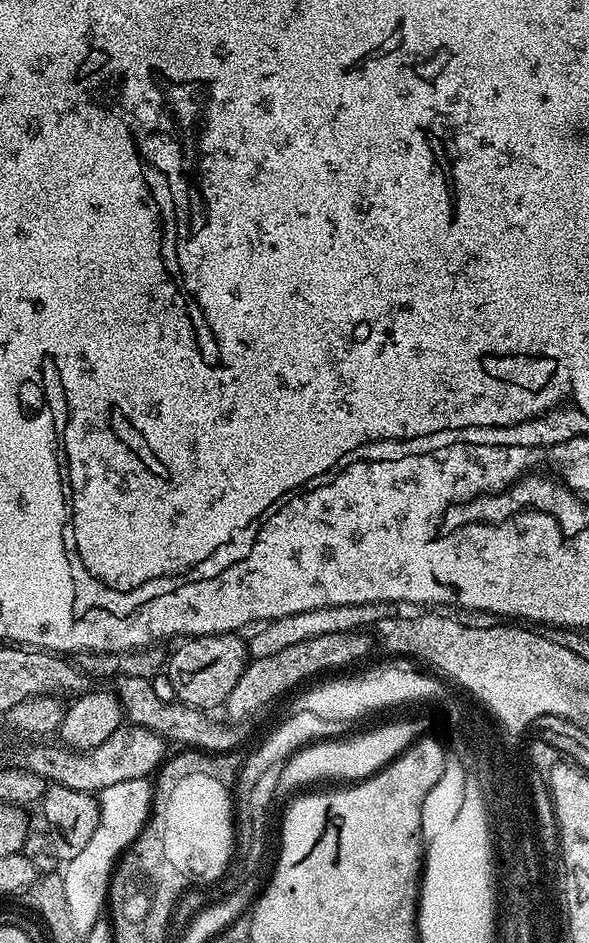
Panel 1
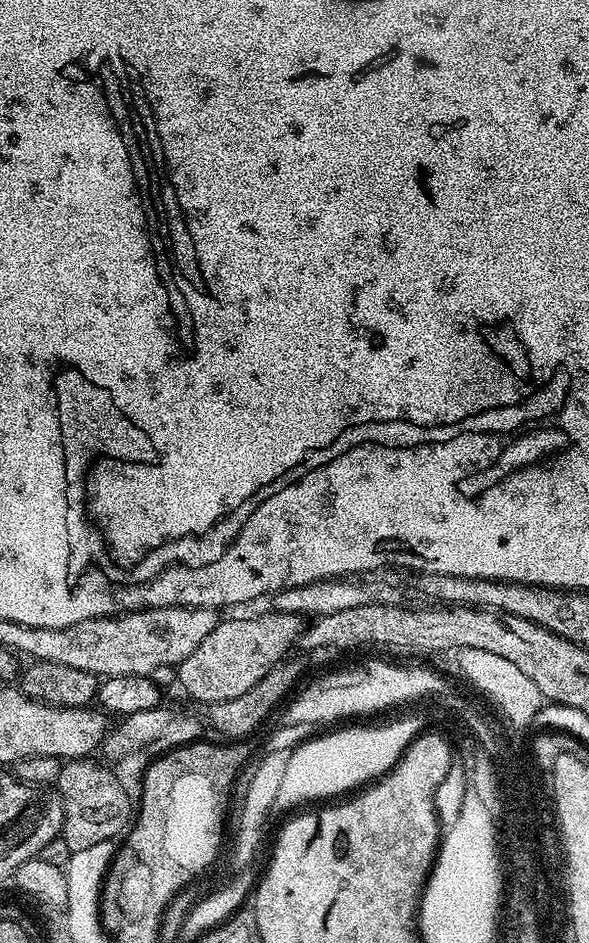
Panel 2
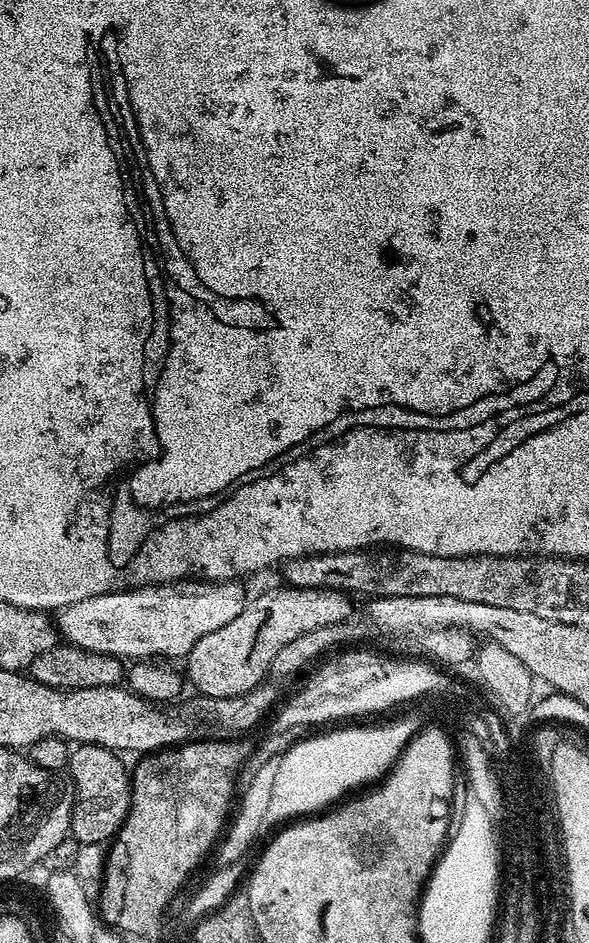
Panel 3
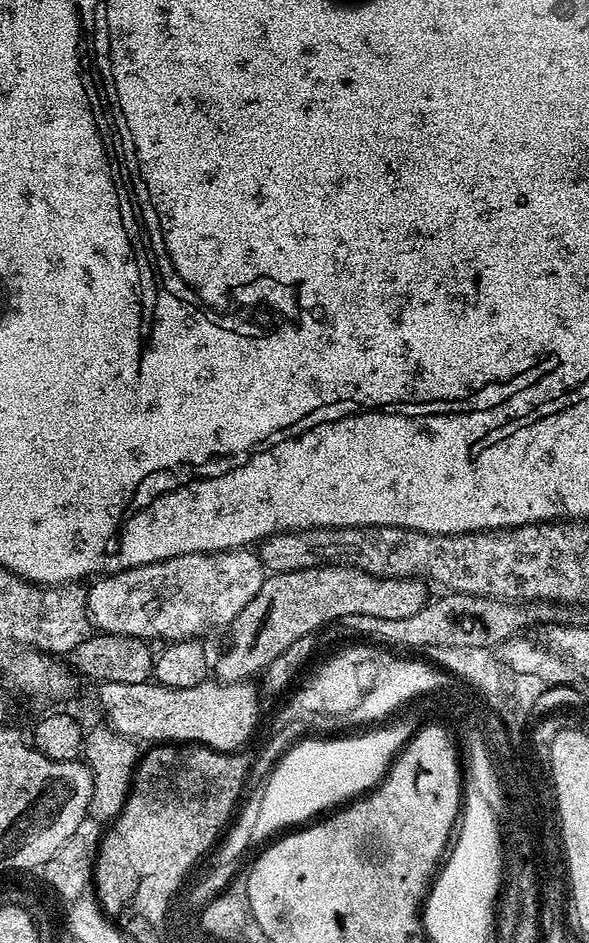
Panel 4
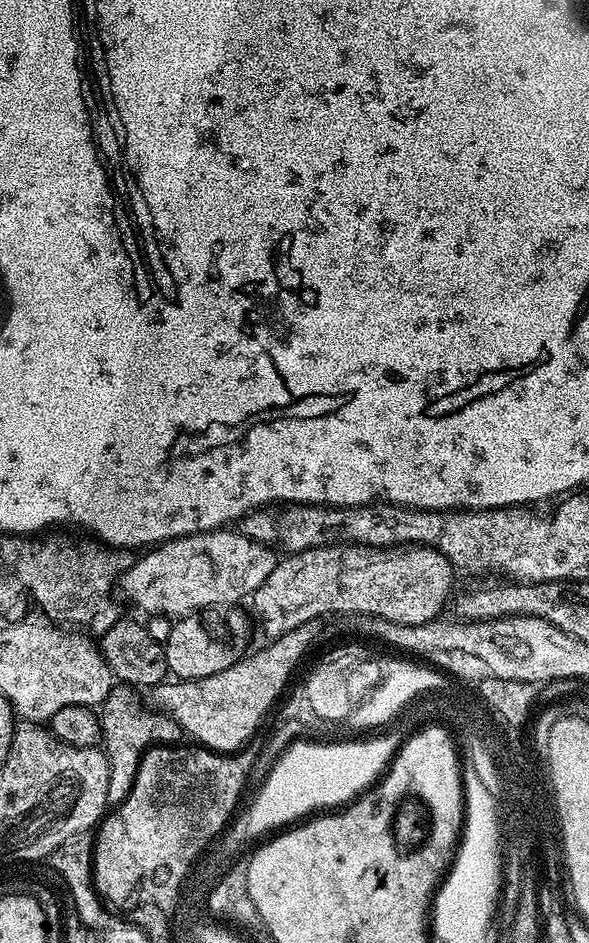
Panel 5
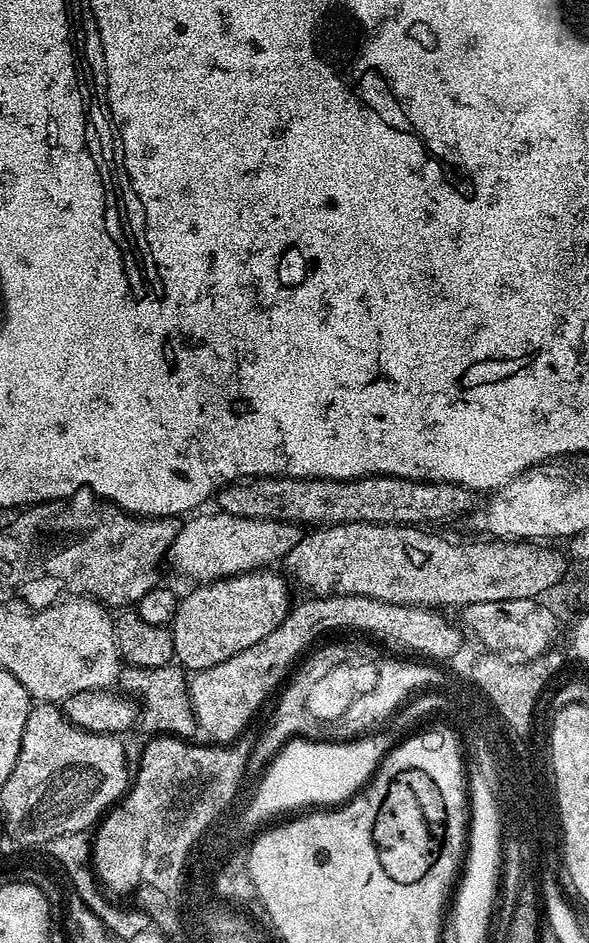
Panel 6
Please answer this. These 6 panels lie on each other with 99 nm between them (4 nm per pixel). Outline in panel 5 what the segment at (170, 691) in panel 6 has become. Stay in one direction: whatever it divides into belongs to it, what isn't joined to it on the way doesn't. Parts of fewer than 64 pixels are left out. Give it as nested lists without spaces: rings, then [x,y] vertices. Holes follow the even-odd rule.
[[[113,683],[110,694],[98,705],[100,739],[104,757],[108,759],[108,804],[115,806],[124,801],[132,789],[132,777],[140,764],[140,757],[153,746],[181,739],[180,727],[159,710],[144,712],[140,705],[141,693],[131,684]]]

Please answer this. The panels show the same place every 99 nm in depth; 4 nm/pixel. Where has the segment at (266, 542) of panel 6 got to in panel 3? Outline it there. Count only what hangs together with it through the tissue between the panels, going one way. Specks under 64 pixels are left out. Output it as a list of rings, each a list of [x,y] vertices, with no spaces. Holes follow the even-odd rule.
[[[189,578],[186,580],[173,580],[170,584],[151,584],[145,588],[128,588],[125,592],[107,592],[106,594],[98,594],[94,598],[86,598],[82,602],[74,602],[70,606],[59,609],[58,616],[58,632],[67,643],[74,645],[75,648],[81,648],[87,652],[97,652],[98,654],[106,654],[107,656],[118,656],[125,662],[144,662],[149,658],[160,658],[156,656],[180,656],[187,657],[188,651],[198,643],[202,638],[206,638],[206,634],[214,634],[214,630],[218,630],[222,626],[226,626],[226,622],[234,622],[234,618],[238,618],[238,614],[242,614],[246,603],[246,595],[244,596],[243,583],[236,580],[197,580]]]

